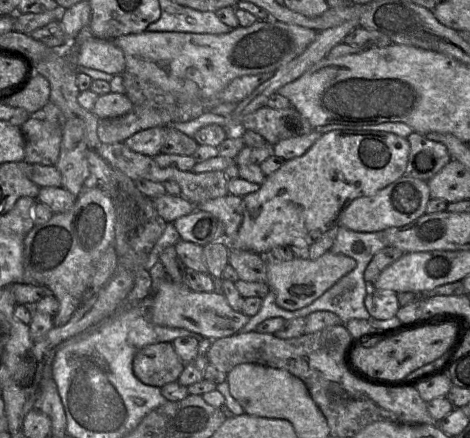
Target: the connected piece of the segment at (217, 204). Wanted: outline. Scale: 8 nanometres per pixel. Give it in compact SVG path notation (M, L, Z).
M228 194L196 205L197 209L213 214L223 224L225 241L229 246L236 240L243 220L242 198Z

